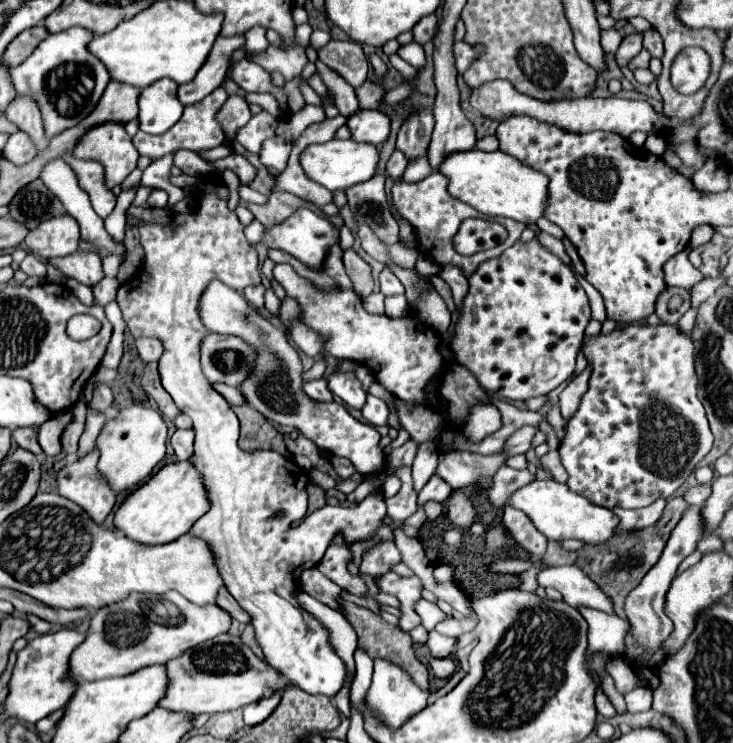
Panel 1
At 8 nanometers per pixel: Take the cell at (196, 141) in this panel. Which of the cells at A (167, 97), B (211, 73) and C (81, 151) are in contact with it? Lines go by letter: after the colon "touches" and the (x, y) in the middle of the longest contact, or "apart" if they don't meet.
A: touches (164, 131)
B: touches (204, 97)
C: touches (135, 147)

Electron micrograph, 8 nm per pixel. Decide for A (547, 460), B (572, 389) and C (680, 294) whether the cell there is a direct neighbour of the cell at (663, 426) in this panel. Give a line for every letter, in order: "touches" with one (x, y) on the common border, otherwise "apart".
A: touches (563, 465)
B: touches (583, 393)
C: touches (668, 324)

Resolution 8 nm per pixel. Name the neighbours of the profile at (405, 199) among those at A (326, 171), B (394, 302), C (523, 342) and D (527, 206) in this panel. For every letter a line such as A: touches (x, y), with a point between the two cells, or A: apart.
A: apart
B: apart
C: touches (491, 258)
D: touches (455, 198)

